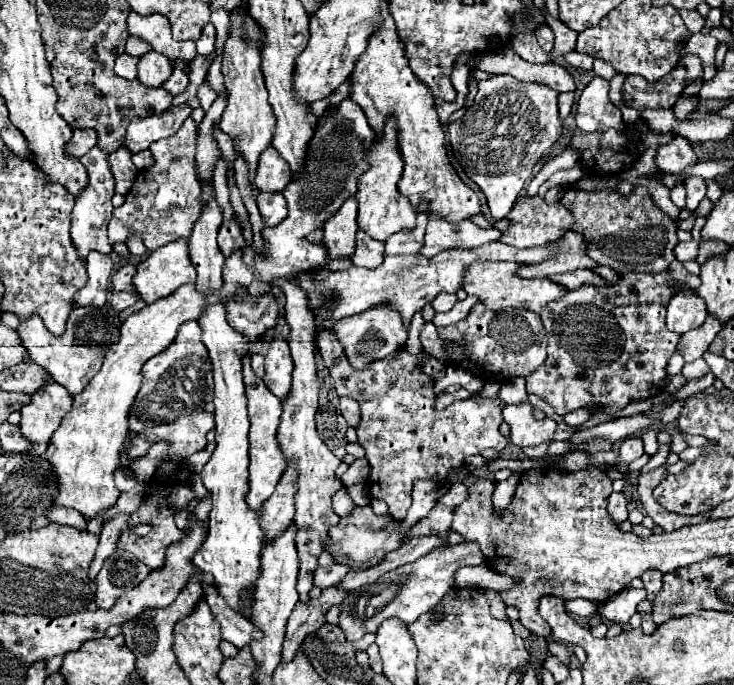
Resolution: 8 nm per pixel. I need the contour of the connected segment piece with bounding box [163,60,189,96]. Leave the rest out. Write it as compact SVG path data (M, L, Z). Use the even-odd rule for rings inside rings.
M175 60L175 66L173 66L173 74L171 74L171 78L165 82L165 90L167 92L171 92L173 96L175 94L181 94L181 92L185 92L187 90L187 84L189 84L189 76L183 72L183 68L185 68L187 64L183 62L183 60Z

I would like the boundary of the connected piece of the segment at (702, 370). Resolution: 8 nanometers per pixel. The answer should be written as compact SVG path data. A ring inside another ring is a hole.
M698 358L697 360L685 363L682 369L682 375L689 381L695 378L703 377L710 372L710 368L703 360L703 358Z

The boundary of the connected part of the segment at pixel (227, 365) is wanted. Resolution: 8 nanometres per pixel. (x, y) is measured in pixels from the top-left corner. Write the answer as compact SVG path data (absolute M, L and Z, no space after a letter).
M213 304L207 306L203 310L203 316L199 318L199 326L203 330L203 344L209 350L209 358L213 362L213 376L215 376L215 440L217 440L217 448L211 456L211 460L205 464L205 468L201 470L201 482L203 486L211 492L211 500L213 500L213 508L209 514L209 534L205 538L205 542L201 544L201 548L195 552L193 560L195 566L201 572L207 572L215 578L217 582L217 590L219 594L227 600L227 604L235 610L241 608L241 598L239 592L253 588L253 584L257 582L261 570L261 548L263 548L263 532L259 528L259 518L255 516L255 512L251 512L251 508L247 508L247 502L243 500L243 496L247 494L247 432L249 432L249 418L247 418L247 398L245 398L245 384L243 384L243 376L241 376L241 360L243 354L249 352L249 342L245 336L241 336L239 332L235 332L227 320L225 320L225 304Z

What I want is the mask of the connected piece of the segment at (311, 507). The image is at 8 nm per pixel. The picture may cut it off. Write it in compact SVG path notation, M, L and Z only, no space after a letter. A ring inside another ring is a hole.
M279 278L273 280L279 284L285 292L285 318L291 328L291 358L295 362L293 370L293 388L289 396L283 400L283 414L281 424L277 428L277 440L279 448L285 456L285 460L297 460L297 494L295 494L295 546L299 556L299 580L297 580L297 592L301 600L307 600L309 590L313 586L311 574L317 568L317 558L323 552L323 540L327 538L327 530L335 524L339 524L339 516L331 510L331 498L335 492L343 488L341 480L335 476L337 466L341 464L339 458L327 448L327 444L319 438L315 430L315 412L317 412L317 392L319 392L319 378L317 378L317 366L315 366L315 320L311 312L307 310L307 296L305 292L295 284L291 278Z

